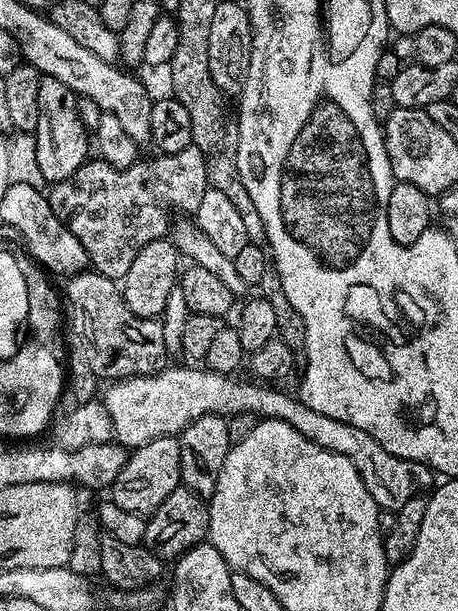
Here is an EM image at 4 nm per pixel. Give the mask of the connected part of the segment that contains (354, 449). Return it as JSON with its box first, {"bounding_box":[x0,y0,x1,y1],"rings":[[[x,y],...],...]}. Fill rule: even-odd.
{"bounding_box":[101,365,433,511],"rings":[[[195,365],[183,366],[187,367],[169,368],[170,366],[168,366],[166,369],[156,371],[154,375],[133,375],[129,379],[116,379],[108,386],[111,388],[107,392],[102,392],[101,402],[109,409],[109,417],[113,421],[115,430],[115,439],[123,447],[134,449],[157,437],[178,436],[189,424],[197,421],[197,417],[202,415],[232,417],[231,415],[239,415],[244,411],[247,415],[259,415],[255,417],[260,420],[280,419],[285,421],[289,425],[293,425],[293,429],[297,429],[297,433],[301,433],[301,437],[321,445],[326,451],[341,453],[345,457],[349,457],[349,461],[353,461],[353,465],[357,469],[361,481],[365,481],[365,489],[369,489],[369,497],[373,497],[373,501],[377,501],[379,508],[384,511],[399,511],[401,505],[405,505],[405,501],[422,496],[423,490],[427,486],[429,486],[428,488],[432,486],[433,472],[430,467],[417,461],[398,459],[393,453],[389,453],[389,449],[381,449],[381,445],[377,441],[373,441],[373,437],[369,437],[369,433],[365,433],[361,429],[353,429],[353,425],[345,425],[345,421],[333,421],[333,417],[325,417],[321,413],[317,413],[317,409],[309,409],[309,405],[305,405],[292,392],[290,395],[287,391],[279,391],[283,389],[278,386],[264,385],[259,381],[238,383],[238,378],[229,375],[222,375],[206,369],[198,371],[195,368],[198,366]]]}

